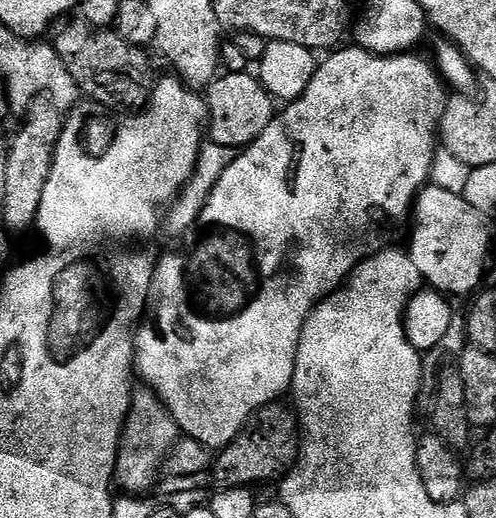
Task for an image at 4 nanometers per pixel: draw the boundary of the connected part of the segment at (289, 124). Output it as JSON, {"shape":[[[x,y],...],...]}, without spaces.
{"shape":[[[349,46],[327,54],[327,59],[322,59],[317,64],[317,71],[305,94],[291,102],[285,108],[287,111],[275,117],[262,135],[238,153],[224,169],[202,213],[202,240],[191,249],[190,256],[181,263],[176,256],[166,255],[157,264],[152,288],[154,324],[151,327],[139,326],[136,332],[136,371],[141,378],[142,375],[146,378],[145,386],[165,401],[166,408],[178,422],[179,432],[202,443],[207,449],[221,449],[233,443],[243,434],[247,426],[245,423],[250,418],[251,422],[262,408],[277,404],[281,400],[278,398],[293,388],[298,346],[307,317],[323,299],[333,295],[345,284],[359,263],[363,263],[374,252],[383,250],[389,244],[386,242],[393,237],[394,226],[408,219],[422,188],[427,186],[434,170],[434,139],[436,143],[436,132],[448,100],[448,87],[438,74],[437,66],[429,58],[426,60],[414,55],[418,53],[374,55],[363,47]]]}

